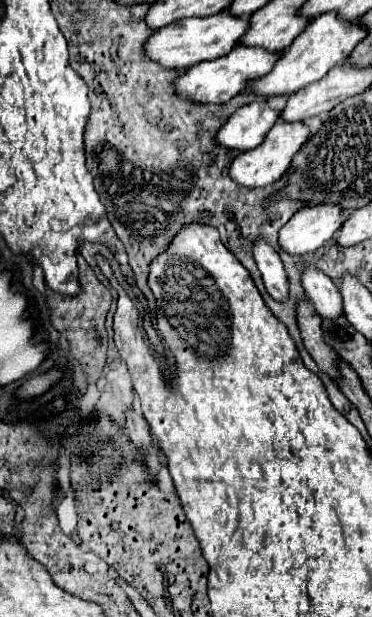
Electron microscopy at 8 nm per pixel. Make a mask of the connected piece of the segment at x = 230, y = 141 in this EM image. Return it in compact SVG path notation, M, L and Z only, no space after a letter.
M263 99L243 105L239 111L235 111L235 115L231 115L231 119L227 119L223 127L219 127L215 143L235 151L249 151L263 141L265 133L277 119L279 111L271 109Z

